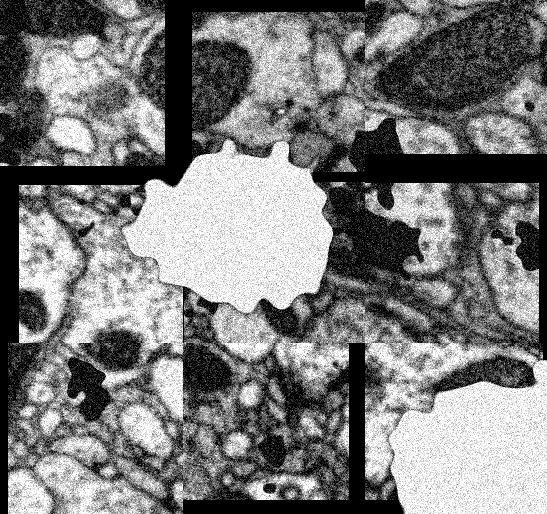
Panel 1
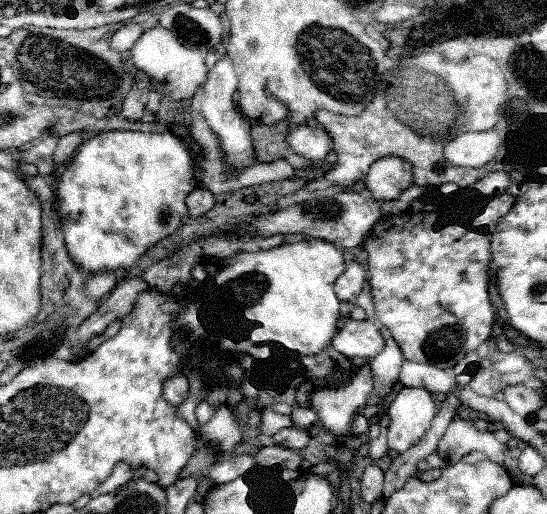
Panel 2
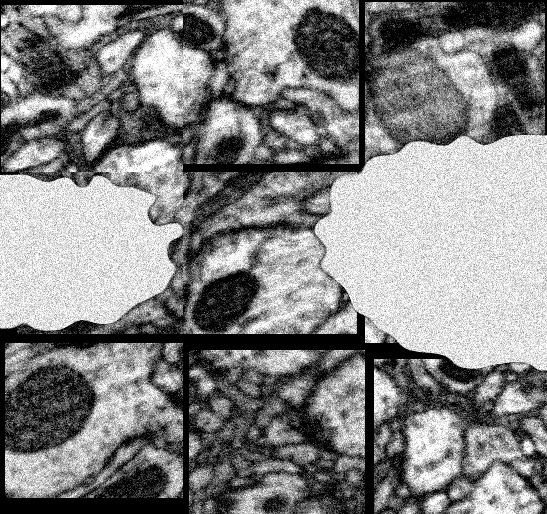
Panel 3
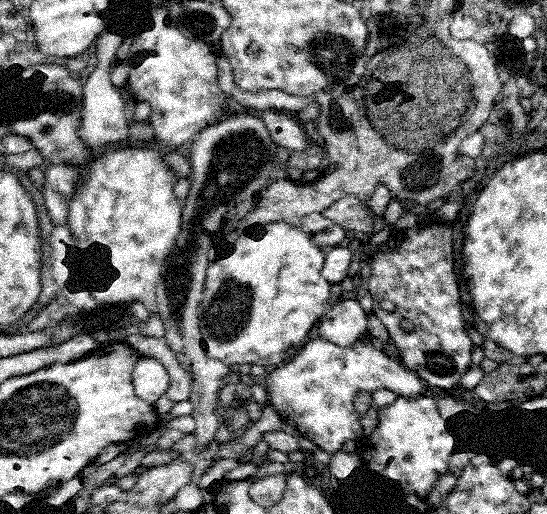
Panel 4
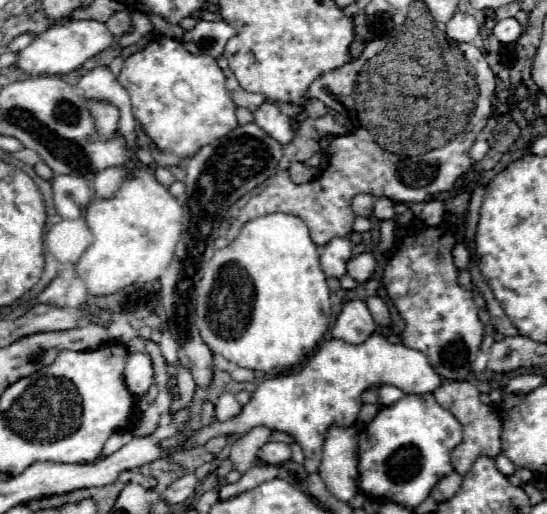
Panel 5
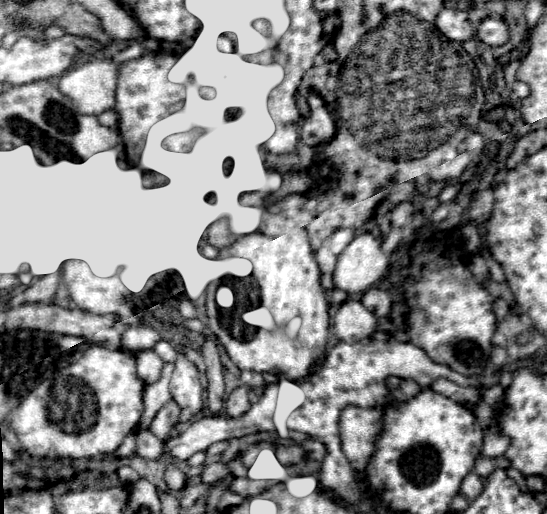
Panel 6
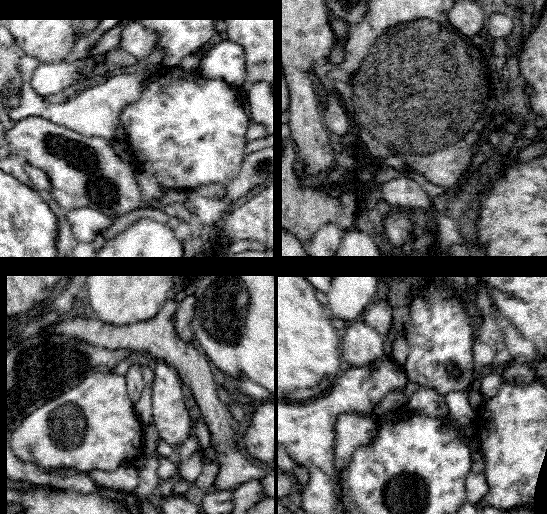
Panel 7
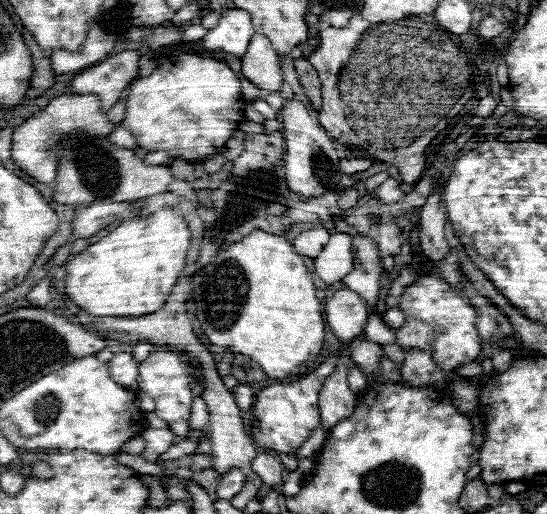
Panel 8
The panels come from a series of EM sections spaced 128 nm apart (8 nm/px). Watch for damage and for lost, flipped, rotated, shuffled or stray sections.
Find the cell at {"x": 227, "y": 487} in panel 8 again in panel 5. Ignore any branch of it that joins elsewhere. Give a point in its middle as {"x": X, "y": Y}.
{"x": 177, "y": 493}

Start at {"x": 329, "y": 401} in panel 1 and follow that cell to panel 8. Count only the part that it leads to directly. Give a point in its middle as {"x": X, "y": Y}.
{"x": 124, "y": 367}

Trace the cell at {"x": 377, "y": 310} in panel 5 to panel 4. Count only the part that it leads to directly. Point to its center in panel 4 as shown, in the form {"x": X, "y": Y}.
{"x": 377, "y": 328}

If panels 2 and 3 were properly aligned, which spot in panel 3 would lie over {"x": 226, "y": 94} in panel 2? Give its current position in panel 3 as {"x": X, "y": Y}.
{"x": 225, "y": 86}

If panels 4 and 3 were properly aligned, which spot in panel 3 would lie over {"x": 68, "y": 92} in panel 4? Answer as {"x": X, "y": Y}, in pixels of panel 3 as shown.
{"x": 71, "y": 109}

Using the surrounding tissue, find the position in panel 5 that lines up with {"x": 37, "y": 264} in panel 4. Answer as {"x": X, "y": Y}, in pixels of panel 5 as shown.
{"x": 39, "y": 255}

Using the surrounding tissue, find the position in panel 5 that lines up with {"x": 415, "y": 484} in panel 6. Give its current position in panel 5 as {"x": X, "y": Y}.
{"x": 393, "y": 489}

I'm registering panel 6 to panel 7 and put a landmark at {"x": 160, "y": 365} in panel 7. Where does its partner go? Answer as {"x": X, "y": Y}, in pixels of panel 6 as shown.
{"x": 176, "y": 353}

